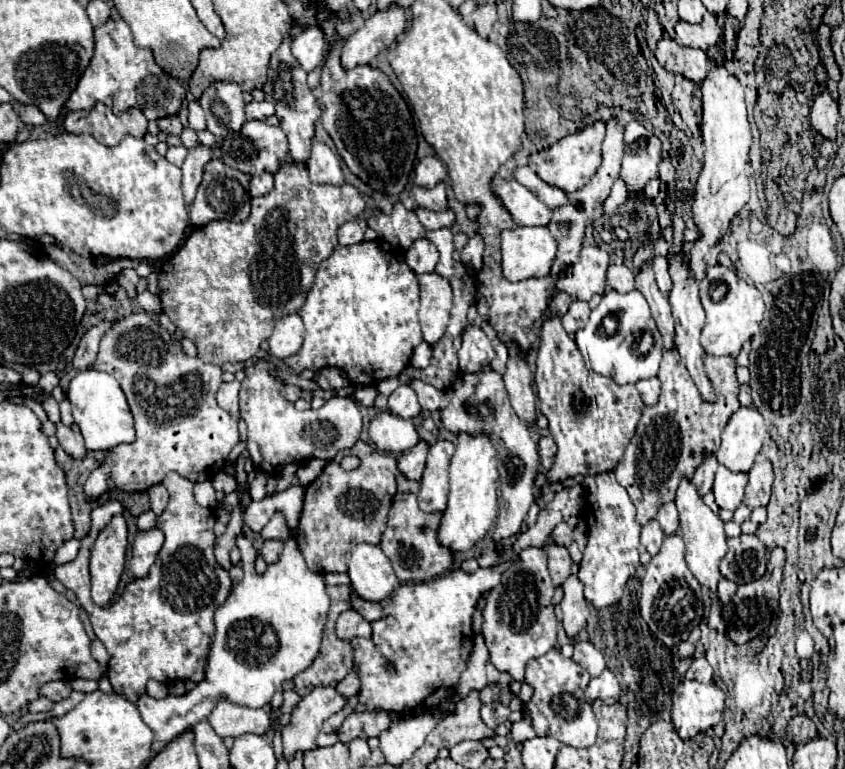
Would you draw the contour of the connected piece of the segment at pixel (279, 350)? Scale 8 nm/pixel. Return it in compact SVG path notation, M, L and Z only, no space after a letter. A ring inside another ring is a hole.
M287 314L281 320L277 320L275 330L269 338L271 346L271 356L275 358L287 358L295 352L301 350L303 346L303 336L305 336L305 326L299 314Z

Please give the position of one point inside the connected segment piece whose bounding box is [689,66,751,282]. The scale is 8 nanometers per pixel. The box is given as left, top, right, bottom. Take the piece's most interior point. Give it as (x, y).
(722, 190)

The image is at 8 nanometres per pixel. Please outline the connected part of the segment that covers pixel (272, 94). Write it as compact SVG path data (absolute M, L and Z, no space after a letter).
M287 36L279 50L277 50L277 58L273 58L271 66L269 66L269 80L263 86L265 98L269 102L275 104L275 116L281 122L281 130L285 132L287 140L289 140L289 156L295 162L305 162L305 156L309 156L309 148L311 148L311 138L315 132L315 122L321 116L321 108L317 104L317 98L313 96L311 88L307 86L307 72L297 64L297 60L291 54L291 42L293 38Z

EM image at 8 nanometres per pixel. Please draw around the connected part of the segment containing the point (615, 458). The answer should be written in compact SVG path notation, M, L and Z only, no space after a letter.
M549 310L541 330L535 386L539 408L549 420L549 432L559 446L547 480L559 482L577 474L595 476L613 470L635 434L643 400L635 386L619 386L611 378L587 368L575 340L567 336L559 318L549 318Z

